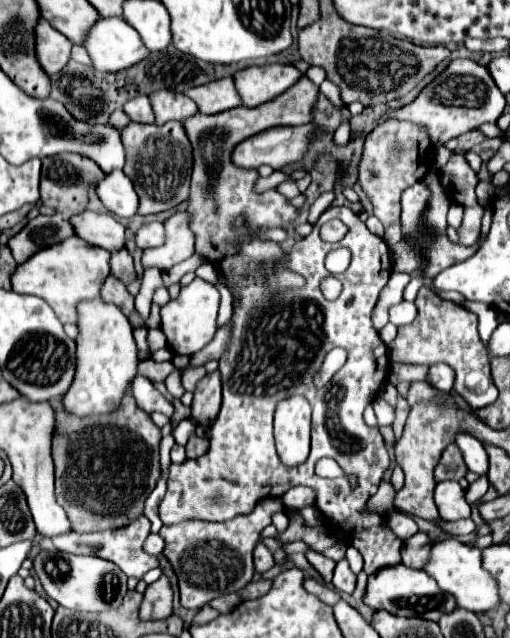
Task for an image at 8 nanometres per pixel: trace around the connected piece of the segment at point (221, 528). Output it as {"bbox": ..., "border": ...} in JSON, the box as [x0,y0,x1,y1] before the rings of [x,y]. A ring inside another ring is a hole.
{"bbox":[159,499,283,609],"border":[[[267,499],[249,515],[239,515],[225,523],[211,521],[181,521],[179,525],[163,525],[159,535],[165,539],[163,555],[169,559],[181,591],[181,605],[185,609],[201,609],[211,599],[243,589],[255,575],[253,549],[261,539],[261,531],[271,525],[271,515],[283,511],[283,503]]]}

